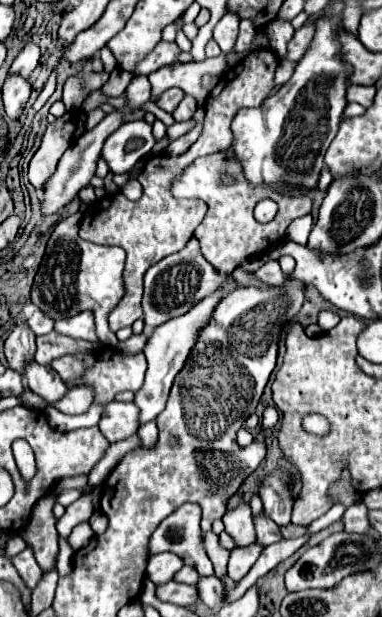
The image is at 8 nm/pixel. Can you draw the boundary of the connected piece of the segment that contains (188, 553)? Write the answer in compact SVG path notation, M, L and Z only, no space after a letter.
M185 503L177 507L161 525L155 529L149 541L149 553L171 551L183 555L183 561L197 569L199 575L213 575L213 563L201 547L201 507Z

